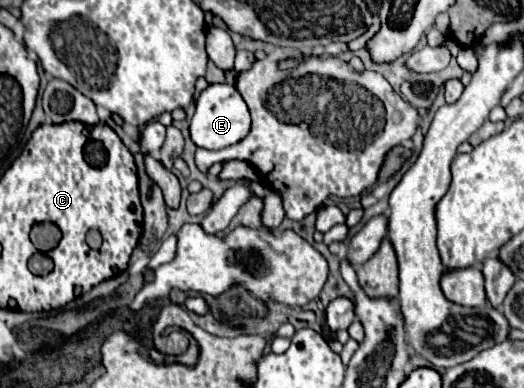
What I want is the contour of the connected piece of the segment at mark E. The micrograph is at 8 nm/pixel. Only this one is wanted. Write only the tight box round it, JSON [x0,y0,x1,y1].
[191,84,249,150]

